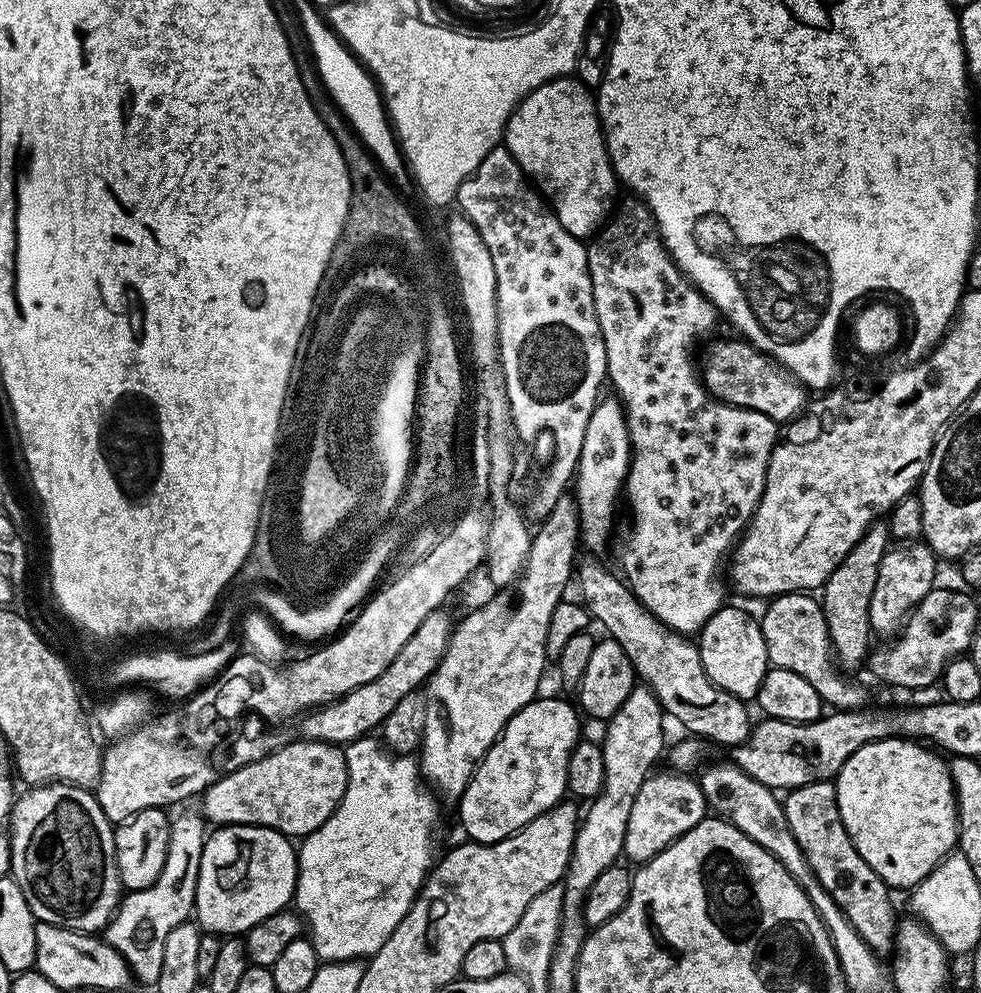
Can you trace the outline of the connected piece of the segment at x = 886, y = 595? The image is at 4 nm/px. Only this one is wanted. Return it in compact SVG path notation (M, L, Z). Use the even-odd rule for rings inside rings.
M904 542L899 546L889 547L888 553L882 558L882 566L878 566L878 583L874 585L874 595L870 598L870 626L873 633L880 635L881 632L888 636L884 638L892 638L903 629L918 602L922 602L922 598L926 598L926 594L937 587L936 564L938 565L936 553L923 542Z

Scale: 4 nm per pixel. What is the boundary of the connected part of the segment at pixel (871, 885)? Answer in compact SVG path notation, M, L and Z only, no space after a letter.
M816 781L800 788L791 789L783 799L787 824L795 841L803 850L812 873L840 909L850 918L860 937L871 946L873 952L886 954L895 941L898 915L890 898L891 891L860 854L853 840L846 833L845 824L837 806L836 785L833 781Z

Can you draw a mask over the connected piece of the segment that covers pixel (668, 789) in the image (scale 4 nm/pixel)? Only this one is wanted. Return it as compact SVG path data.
M675 770L660 771L653 771L646 782L642 782L642 790L638 790L638 798L634 798L634 806L630 809L630 822L626 822L623 855L629 856L636 866L645 864L682 838L682 834L694 830L710 812L699 779Z

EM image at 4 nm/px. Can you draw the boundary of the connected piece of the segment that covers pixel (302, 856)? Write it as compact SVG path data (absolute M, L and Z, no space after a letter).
M372 734L347 745L343 749L343 753L346 758L346 770L348 771L346 790L342 794L334 814L330 814L330 818L326 818L326 822L322 822L322 826L318 826L318 830L314 830L310 835L303 837L299 841L296 853L296 895L294 897L294 908L302 917L303 923L306 925L307 935L310 937L314 950L321 962L330 960L334 962L342 962L343 960L364 962L371 958L375 952L382 950L382 946L386 946L386 938L390 938L390 934L394 934L398 922L402 922L404 915L412 909L412 903L416 901L421 888L424 887L425 880L430 875L430 869L434 864L432 851L436 848L436 827L440 824L439 802L441 803L441 801L430 791L415 755L397 754L385 747Z

